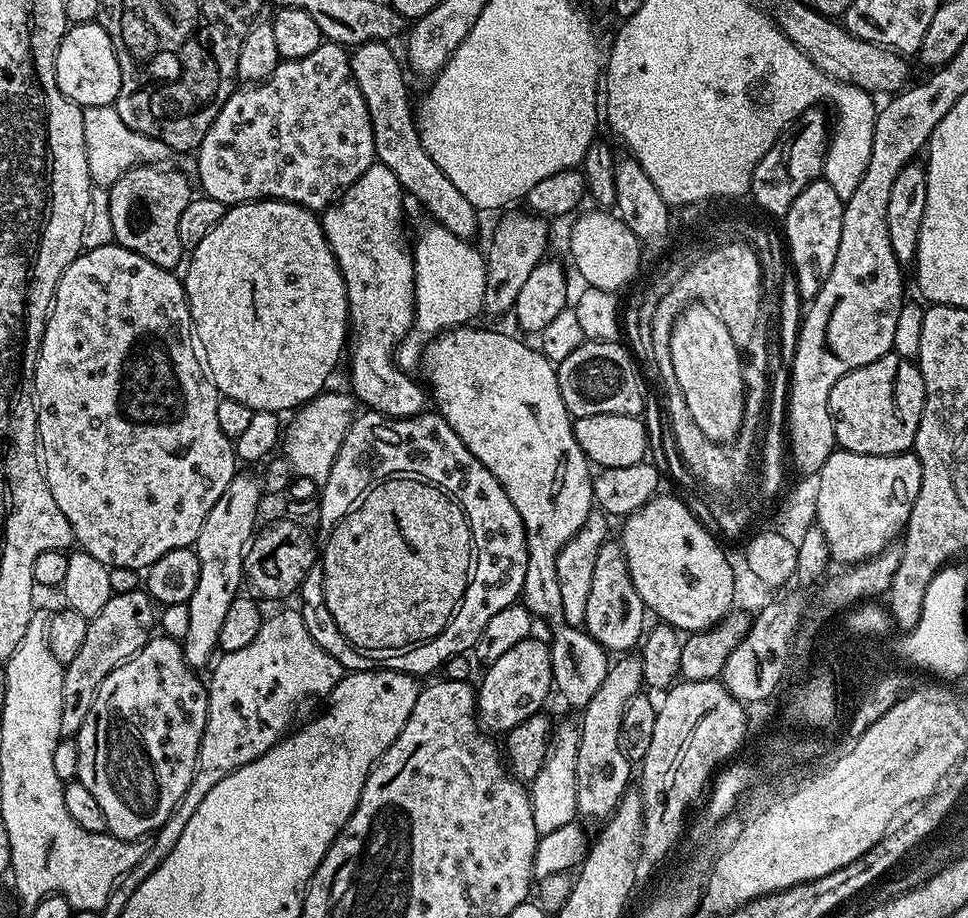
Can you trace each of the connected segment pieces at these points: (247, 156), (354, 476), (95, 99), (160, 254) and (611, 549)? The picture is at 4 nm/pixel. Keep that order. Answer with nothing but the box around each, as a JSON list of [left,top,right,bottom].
[[194,42,376,208],[302,410,528,678],[55,21,121,108],[108,164,193,269],[584,539,646,654]]

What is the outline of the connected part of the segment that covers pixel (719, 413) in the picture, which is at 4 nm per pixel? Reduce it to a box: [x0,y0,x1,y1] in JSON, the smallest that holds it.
[670,302,744,445]

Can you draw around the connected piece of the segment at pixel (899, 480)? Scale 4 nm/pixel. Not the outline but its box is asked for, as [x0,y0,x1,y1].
[815,450,922,566]

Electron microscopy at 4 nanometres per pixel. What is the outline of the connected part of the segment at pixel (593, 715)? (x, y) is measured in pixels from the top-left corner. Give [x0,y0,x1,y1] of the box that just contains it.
[576,654,644,821]

